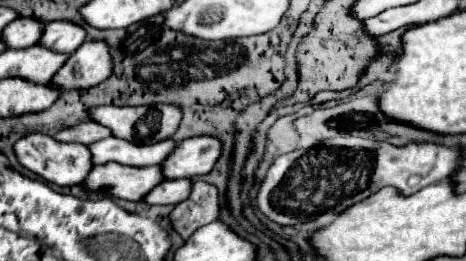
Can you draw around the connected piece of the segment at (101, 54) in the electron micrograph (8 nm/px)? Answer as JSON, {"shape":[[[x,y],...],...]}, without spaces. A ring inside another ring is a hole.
{"shape":[[[87,39],[65,63],[65,67],[55,75],[51,83],[71,89],[71,87],[93,87],[105,81],[113,73],[113,57],[107,41]]]}

